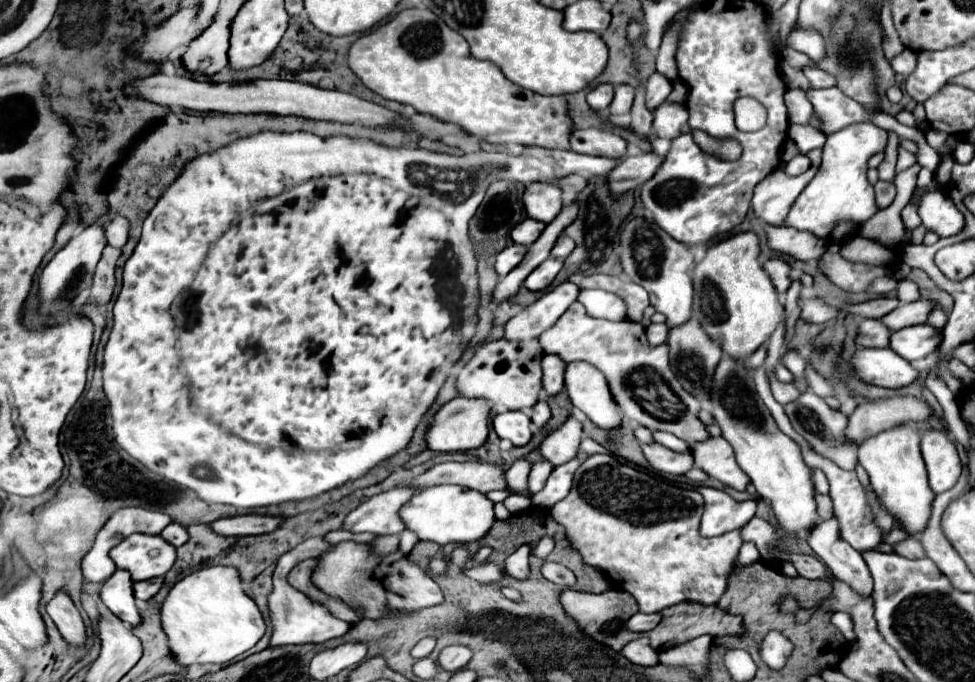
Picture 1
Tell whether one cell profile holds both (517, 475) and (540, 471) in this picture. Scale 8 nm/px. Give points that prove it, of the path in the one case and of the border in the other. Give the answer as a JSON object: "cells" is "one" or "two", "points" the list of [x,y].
{"cells":"two","points":[[526,456],[527,459],[529,459],[530,464],[532,464],[528,476],[527,491]]}

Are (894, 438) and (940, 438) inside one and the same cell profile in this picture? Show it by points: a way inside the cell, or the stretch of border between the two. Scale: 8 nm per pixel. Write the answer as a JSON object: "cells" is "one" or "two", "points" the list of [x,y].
{"cells":"two","points":[[922,432],[920,440],[920,450],[926,465],[930,488],[936,494]]}

